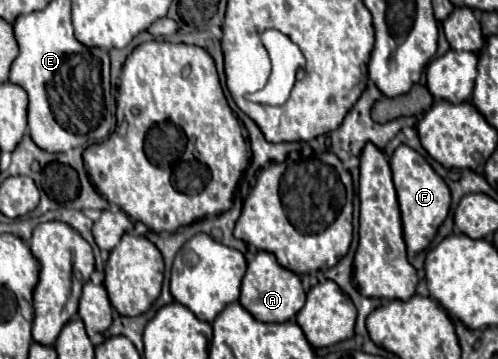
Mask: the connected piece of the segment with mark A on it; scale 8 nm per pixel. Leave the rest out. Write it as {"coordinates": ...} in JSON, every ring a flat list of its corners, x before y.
{"coordinates":[[260,251,250,263,248,263,248,271,242,279,242,293,240,293,240,303,246,311,250,311,250,315,258,321,266,321,266,323,284,323,296,317,296,313,302,309,306,301,306,293,302,287,302,281,296,273,288,271,286,267,282,267,276,259,276,255]]}

